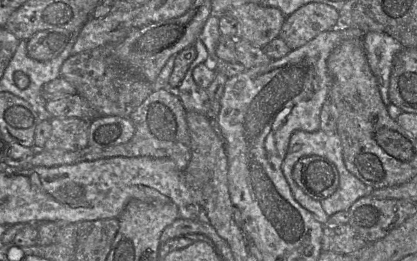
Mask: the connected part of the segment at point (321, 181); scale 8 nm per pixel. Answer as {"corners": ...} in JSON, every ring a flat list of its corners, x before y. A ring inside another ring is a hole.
{"corners":[[316,155,303,157,296,162,293,179,306,195,318,201,333,195,339,186,336,166]]}

